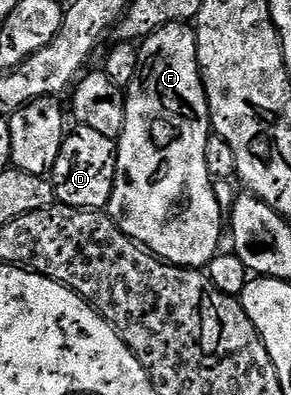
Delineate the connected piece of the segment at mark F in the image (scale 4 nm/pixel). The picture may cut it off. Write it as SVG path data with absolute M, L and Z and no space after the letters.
M185 23L167 24L157 35L151 34L141 41L137 58L137 72L124 88L126 113L122 135L116 141L118 161L108 215L125 236L159 260L177 268L202 270L220 251L218 243L224 240L224 213L217 205L204 160L205 143L212 135L212 125L202 74L198 71L198 43Z

